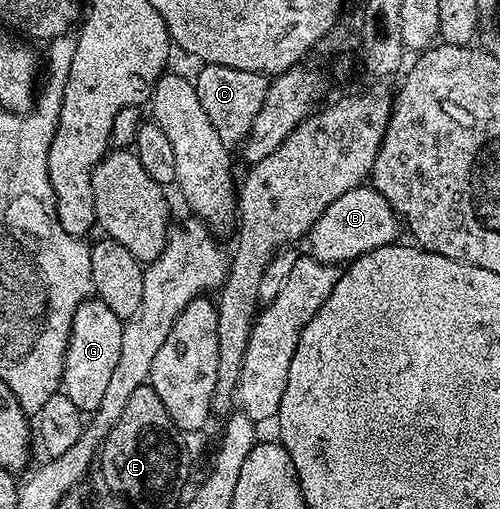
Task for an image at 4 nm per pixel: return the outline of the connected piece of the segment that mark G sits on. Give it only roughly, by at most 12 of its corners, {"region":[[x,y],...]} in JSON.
{"region":[[107,303],[75,311],[61,389],[91,415],[119,363],[123,323]]}

